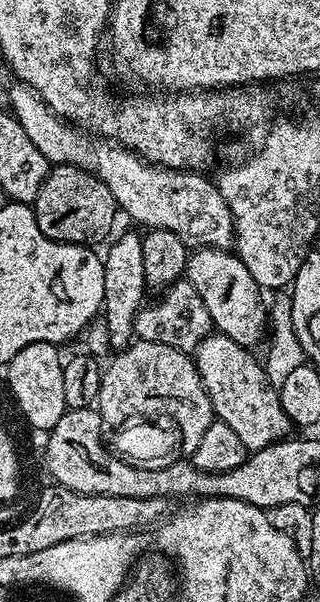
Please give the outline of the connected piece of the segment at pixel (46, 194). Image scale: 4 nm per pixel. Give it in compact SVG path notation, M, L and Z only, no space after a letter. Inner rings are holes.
M53 165L49 169L46 180L36 197L34 209L38 228L42 228L42 236L55 242L69 242L75 246L95 247L96 242L102 241L104 237L107 239L113 233L111 232L112 225L116 222L116 214L118 215L115 198L106 184L95 174L88 173L74 165Z

